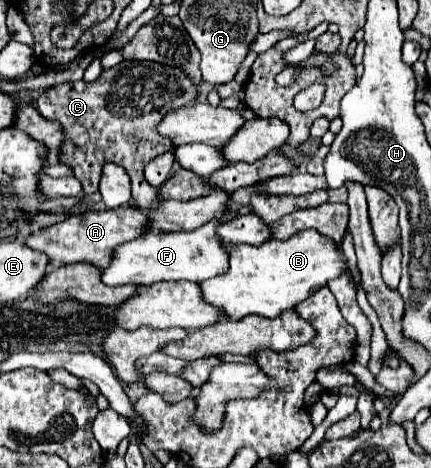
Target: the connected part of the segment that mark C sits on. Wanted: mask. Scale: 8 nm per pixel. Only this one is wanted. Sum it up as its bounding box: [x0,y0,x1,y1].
[38,62,198,210]

